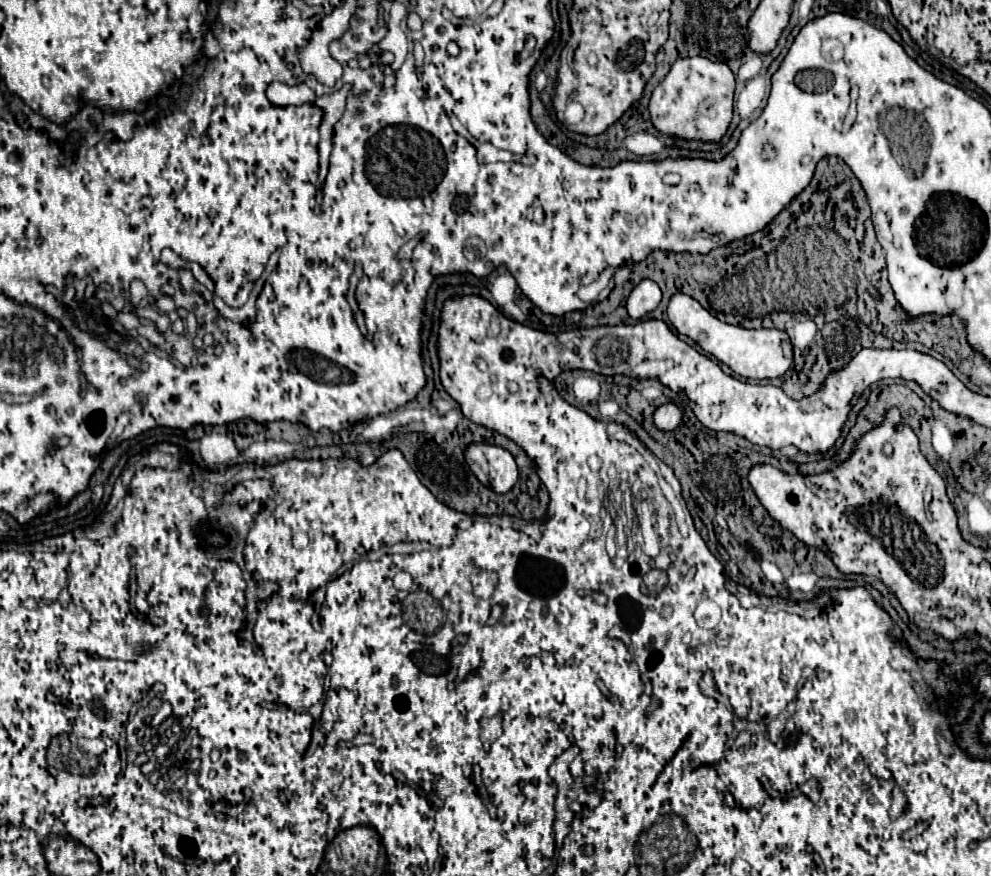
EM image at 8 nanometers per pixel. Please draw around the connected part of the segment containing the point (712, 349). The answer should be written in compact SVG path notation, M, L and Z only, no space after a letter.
M674 294L668 304L668 318L672 326L692 338L704 352L712 354L726 366L730 366L736 374L744 378L778 378L792 364L792 344L786 332L776 328L746 329L734 324L726 324L718 320L710 310L706 310L698 300L686 294Z

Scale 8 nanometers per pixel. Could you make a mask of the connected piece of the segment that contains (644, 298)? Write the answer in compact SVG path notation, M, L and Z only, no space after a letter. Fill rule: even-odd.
M642 280L628 296L626 300L626 309L630 318L640 320L648 312L652 312L658 302L662 300L662 292L656 282L652 280Z

